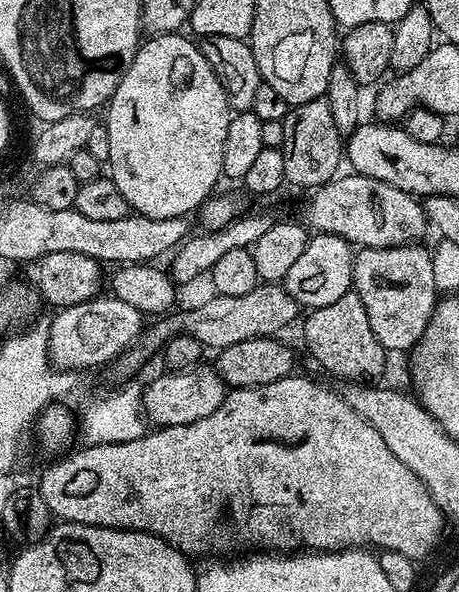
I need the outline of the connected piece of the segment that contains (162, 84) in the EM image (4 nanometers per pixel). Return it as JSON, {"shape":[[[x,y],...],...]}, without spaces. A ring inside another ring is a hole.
{"shape":[[[156,33],[145,38],[136,48],[136,56],[132,58],[132,63],[126,69],[118,89],[106,104],[106,112],[108,111],[106,126],[110,133],[110,157],[106,164],[107,170],[112,170],[109,171],[110,177],[114,181],[114,185],[118,185],[122,197],[126,197],[129,208],[135,214],[145,215],[151,219],[178,219],[191,216],[191,211],[193,214],[217,190],[216,182],[221,182],[224,174],[222,169],[222,144],[226,142],[226,129],[230,129],[230,121],[234,112],[226,101],[226,93],[222,89],[214,69],[210,69],[210,61],[206,61],[206,57],[202,57],[199,46],[187,34],[185,35],[184,33]]]}

